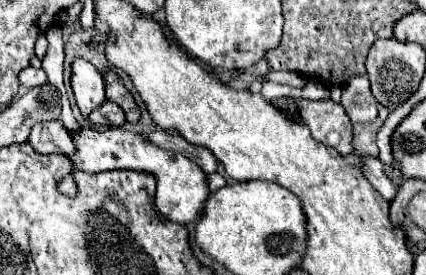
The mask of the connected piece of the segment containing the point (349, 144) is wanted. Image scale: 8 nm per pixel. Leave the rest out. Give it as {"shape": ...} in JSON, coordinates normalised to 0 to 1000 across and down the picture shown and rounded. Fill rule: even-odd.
{"shape":[[[692,364],[735,502],[815,567],[829,553],[829,458],[810,393],[782,364]]]}

